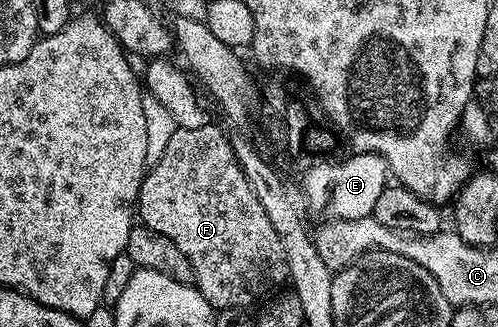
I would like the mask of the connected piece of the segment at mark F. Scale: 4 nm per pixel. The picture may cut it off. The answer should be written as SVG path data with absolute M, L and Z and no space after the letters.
M207 121L203 125L199 125L199 129L178 127L175 133L171 133L171 141L167 141L167 149L163 149L163 157L159 157L159 161L152 164L146 170L145 179L141 182L141 192L137 194L135 211L144 226L155 229L155 233L163 233L163 237L171 237L171 241L175 241L175 245L179 245L180 251L183 252L183 257L187 257L187 261L191 261L193 283L196 289L207 299L214 309L248 308L248 303L255 302L254 304L256 304L258 300L268 296L270 292L280 288L288 280L289 266L287 265L285 250L283 249L283 241L279 241L279 233L275 233L275 229L272 227L271 221L263 209L263 205L259 205L259 197L255 197L255 189L251 189L251 185L247 181L247 177L235 157L233 139L230 136L225 136L213 124L213 121Z

